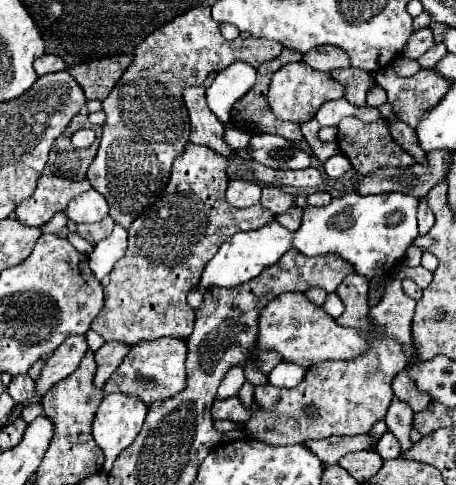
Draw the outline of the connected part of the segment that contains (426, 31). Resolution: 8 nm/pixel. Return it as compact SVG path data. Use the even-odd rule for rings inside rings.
M422 28L422 30L416 30L412 34L412 38L408 40L406 48L404 48L404 56L412 58L412 60L418 60L428 48L434 46L434 36L432 36L432 30L430 28Z

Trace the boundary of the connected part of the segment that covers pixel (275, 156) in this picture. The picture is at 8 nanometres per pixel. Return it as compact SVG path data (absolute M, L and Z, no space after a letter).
M254 134L248 144L252 160L276 170L300 170L310 166L310 156L276 134Z

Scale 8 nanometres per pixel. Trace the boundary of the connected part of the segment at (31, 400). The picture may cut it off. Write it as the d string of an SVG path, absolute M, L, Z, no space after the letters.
M18 374L18 378L12 378L12 382L8 384L8 394L16 400L16 402L28 402L28 404L40 404L40 400L36 398L36 390L34 390L34 380L28 374Z

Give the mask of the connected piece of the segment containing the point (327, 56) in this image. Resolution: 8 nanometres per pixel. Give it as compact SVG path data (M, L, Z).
M334 46L314 48L314 50L310 50L308 54L304 54L302 60L304 60L308 66L312 66L314 70L320 70L320 72L326 72L326 74L330 74L330 70L334 70L334 68L338 68L338 66L350 66L348 56L346 56L342 50L334 48Z

